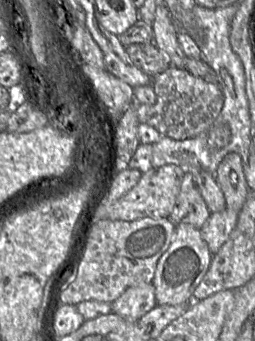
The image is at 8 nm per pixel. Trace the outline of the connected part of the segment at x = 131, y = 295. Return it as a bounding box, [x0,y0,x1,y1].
[112,283,157,323]

